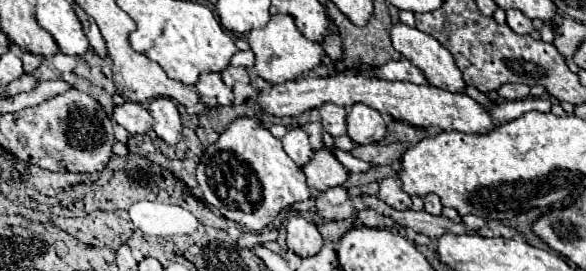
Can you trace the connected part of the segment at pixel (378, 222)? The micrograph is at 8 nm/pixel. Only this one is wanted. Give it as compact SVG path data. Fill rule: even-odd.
M365 209L365 211L359 211L355 215L353 227L377 227L377 229L383 229L383 227L391 227L391 219L375 213L373 209Z

